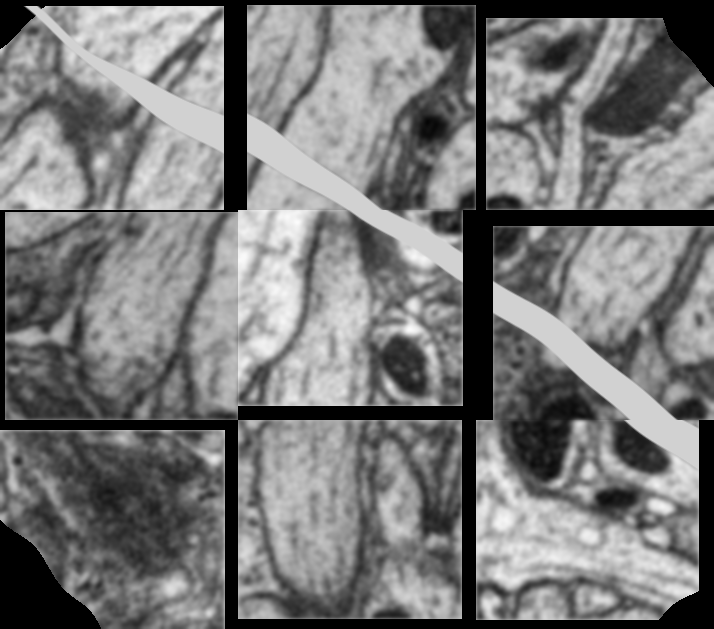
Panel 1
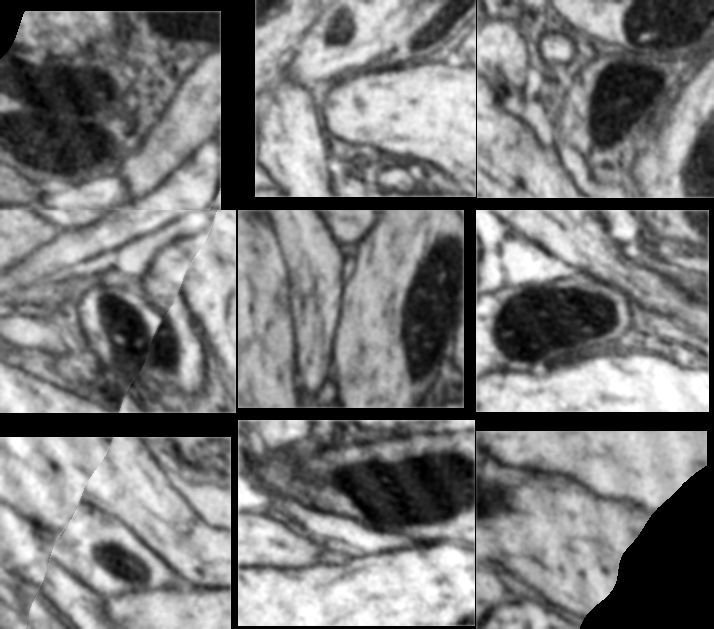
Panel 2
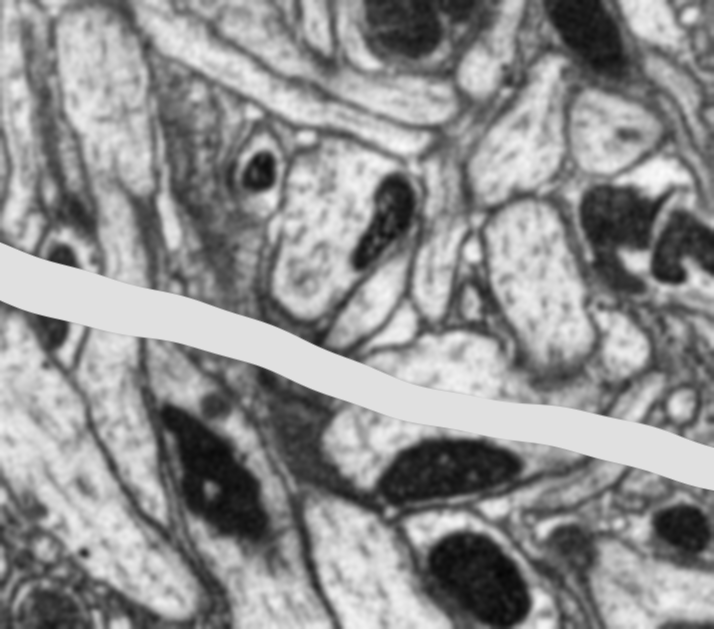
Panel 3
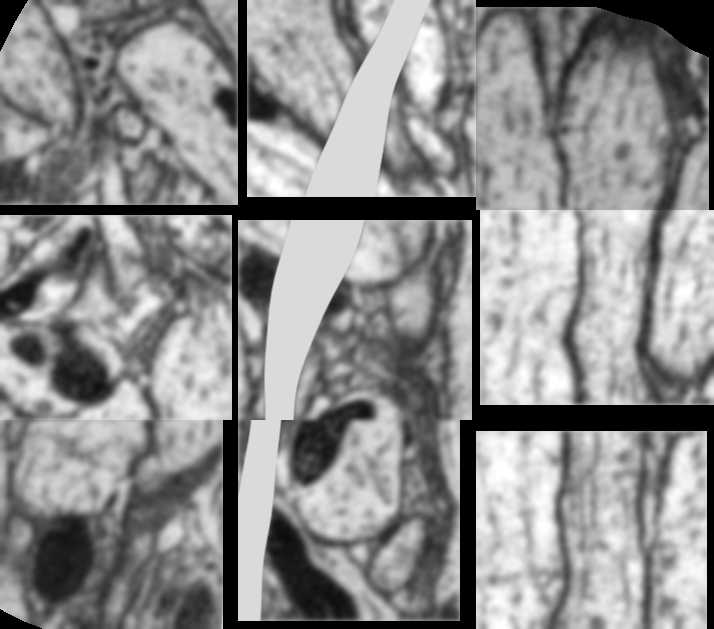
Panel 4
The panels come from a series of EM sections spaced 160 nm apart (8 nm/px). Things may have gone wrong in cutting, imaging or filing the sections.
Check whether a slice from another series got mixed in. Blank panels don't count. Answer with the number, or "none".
none

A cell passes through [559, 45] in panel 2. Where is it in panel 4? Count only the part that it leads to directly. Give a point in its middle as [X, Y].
[130, 126]

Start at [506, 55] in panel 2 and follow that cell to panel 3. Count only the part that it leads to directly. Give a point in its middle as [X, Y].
[624, 351]

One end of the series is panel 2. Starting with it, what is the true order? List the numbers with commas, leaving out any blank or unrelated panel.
2, 3, 4, 1

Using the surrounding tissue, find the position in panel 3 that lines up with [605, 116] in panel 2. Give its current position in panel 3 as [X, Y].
[657, 531]

